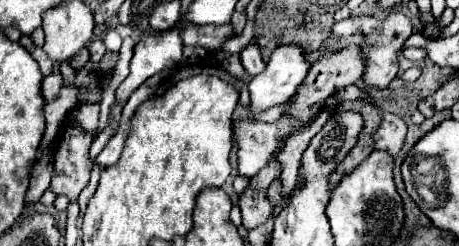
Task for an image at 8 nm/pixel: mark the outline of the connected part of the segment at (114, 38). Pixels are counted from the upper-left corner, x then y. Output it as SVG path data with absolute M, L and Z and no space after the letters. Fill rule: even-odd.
M108 30L103 38L103 43L110 52L119 52L122 41L120 35L114 30Z

